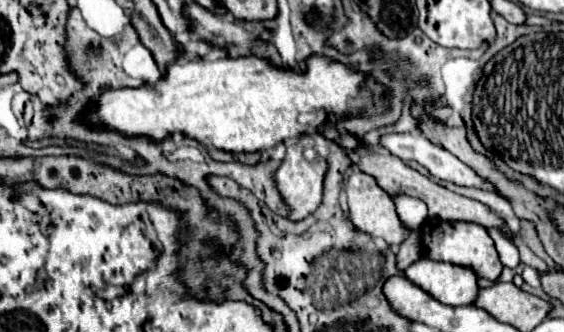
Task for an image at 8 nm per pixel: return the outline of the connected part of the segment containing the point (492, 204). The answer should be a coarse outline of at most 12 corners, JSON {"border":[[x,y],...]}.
{"border":[[445,184],[457,194],[489,206],[507,222],[515,222],[511,204],[497,194]]}

